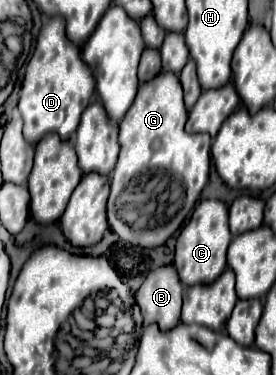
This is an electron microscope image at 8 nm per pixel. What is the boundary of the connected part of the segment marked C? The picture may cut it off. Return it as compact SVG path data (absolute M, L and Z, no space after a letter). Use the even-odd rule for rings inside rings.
M214 199L200 201L176 241L174 267L178 269L182 285L208 285L216 281L226 269L226 249L230 239L232 235L228 227L228 207L222 201Z

